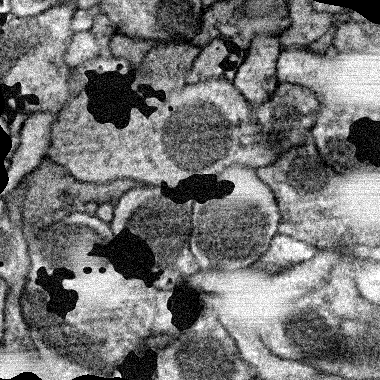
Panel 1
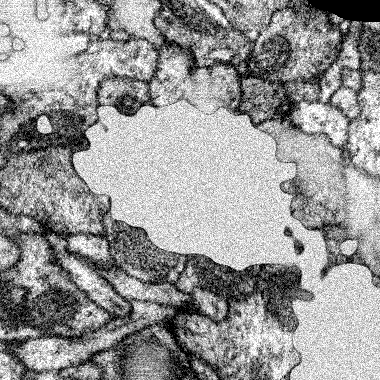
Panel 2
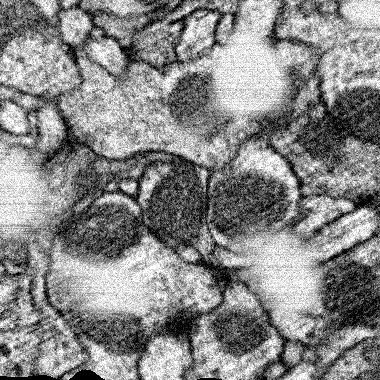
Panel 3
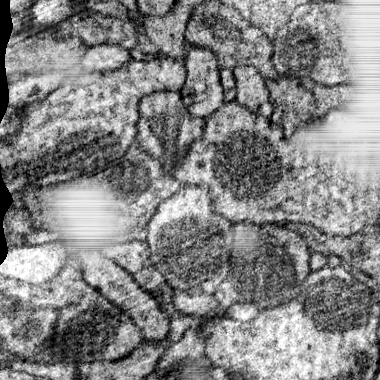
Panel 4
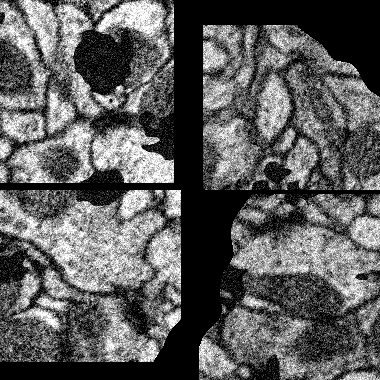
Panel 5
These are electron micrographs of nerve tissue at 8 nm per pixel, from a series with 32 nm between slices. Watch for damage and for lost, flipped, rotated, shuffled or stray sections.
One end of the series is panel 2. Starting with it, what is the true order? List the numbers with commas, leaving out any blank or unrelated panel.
2, 1, 4, 3, 5

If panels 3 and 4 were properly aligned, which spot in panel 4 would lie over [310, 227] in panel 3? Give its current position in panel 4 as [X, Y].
[139, 273]

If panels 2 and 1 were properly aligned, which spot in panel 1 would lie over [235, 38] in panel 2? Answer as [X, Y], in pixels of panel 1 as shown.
[225, 10]

